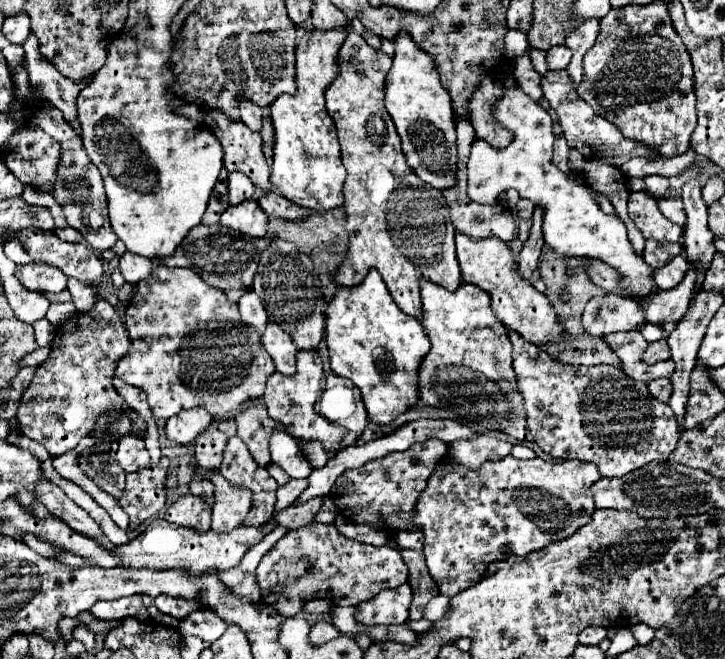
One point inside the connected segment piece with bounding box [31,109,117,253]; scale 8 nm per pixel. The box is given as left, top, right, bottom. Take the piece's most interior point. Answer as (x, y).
(79, 190)

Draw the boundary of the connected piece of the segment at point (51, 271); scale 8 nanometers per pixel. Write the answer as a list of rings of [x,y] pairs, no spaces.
[[[33,263],[15,269],[15,277],[29,291],[37,293],[59,293],[67,287],[67,275],[47,263]]]

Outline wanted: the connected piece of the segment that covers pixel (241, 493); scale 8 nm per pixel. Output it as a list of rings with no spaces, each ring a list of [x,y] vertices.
[[[219,471],[213,475],[211,483],[215,485],[215,507],[211,511],[213,517],[211,529],[217,533],[225,533],[239,527],[245,515],[249,513],[253,493],[231,485],[221,477]]]

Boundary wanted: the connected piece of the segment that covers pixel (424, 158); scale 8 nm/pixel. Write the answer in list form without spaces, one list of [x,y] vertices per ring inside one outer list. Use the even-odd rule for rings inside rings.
[[[399,33],[395,43],[393,67],[387,75],[385,107],[401,137],[401,149],[407,165],[419,179],[431,187],[445,191],[457,181],[457,145],[455,145],[455,119],[451,109],[451,97],[439,81],[433,59],[423,53],[407,33]]]

